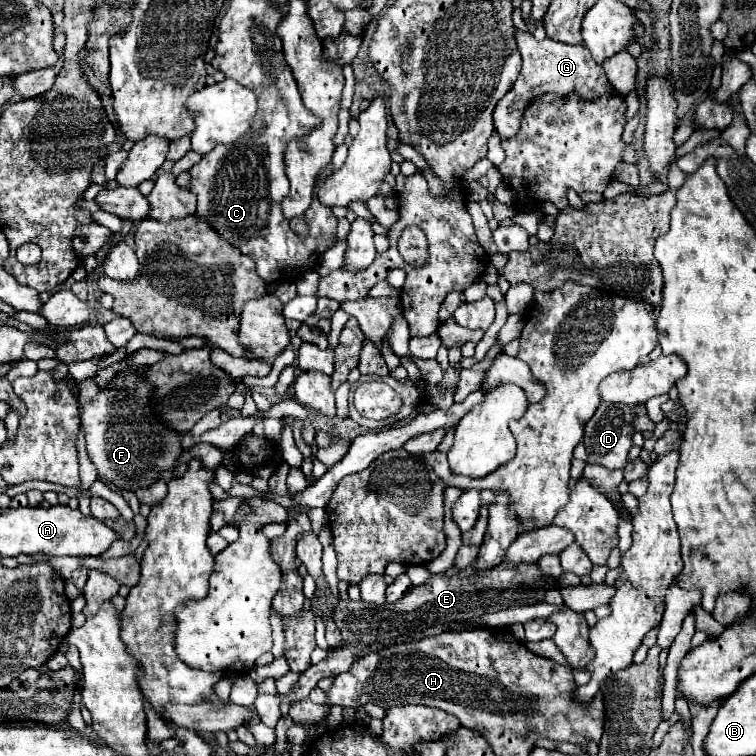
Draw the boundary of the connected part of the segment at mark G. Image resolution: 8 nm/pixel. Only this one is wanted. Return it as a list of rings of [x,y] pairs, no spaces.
[[[516,31],[516,43],[518,43],[518,51],[522,55],[522,71],[520,71],[520,77],[516,79],[512,91],[500,99],[500,103],[496,105],[496,111],[494,111],[494,129],[498,131],[498,135],[502,139],[508,139],[510,135],[518,133],[518,123],[522,119],[522,111],[526,109],[524,105],[530,103],[540,93],[554,91],[554,93],[566,95],[566,93],[576,91],[584,99],[596,99],[596,97],[602,97],[612,91],[610,83],[606,81],[604,69],[590,57],[590,51],[586,45],[570,47],[570,45],[562,45],[552,39],[536,41],[530,33],[522,33],[522,31]]]

